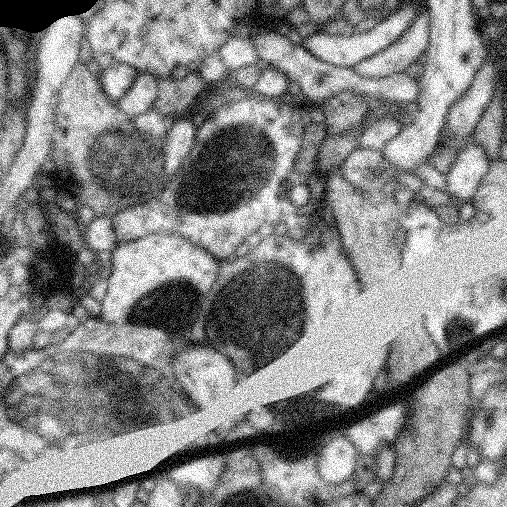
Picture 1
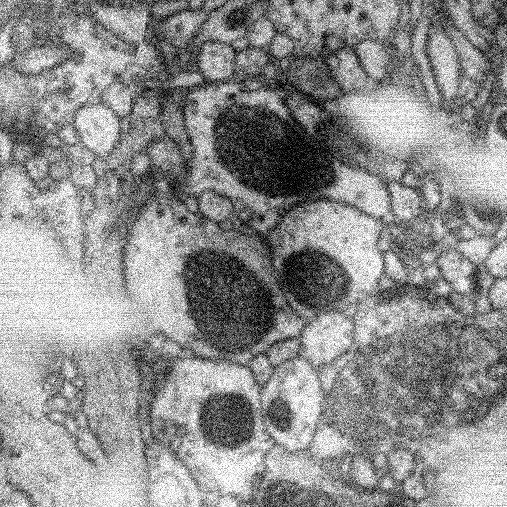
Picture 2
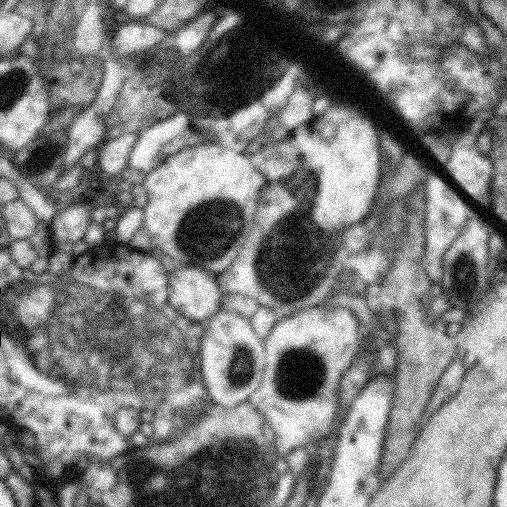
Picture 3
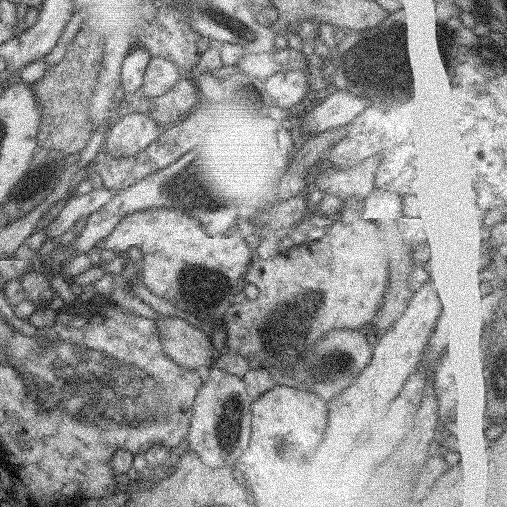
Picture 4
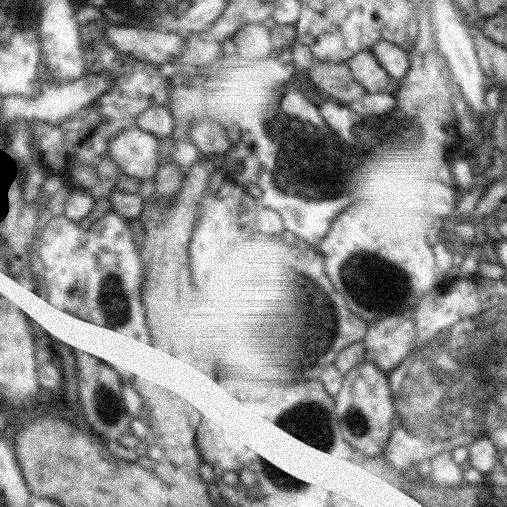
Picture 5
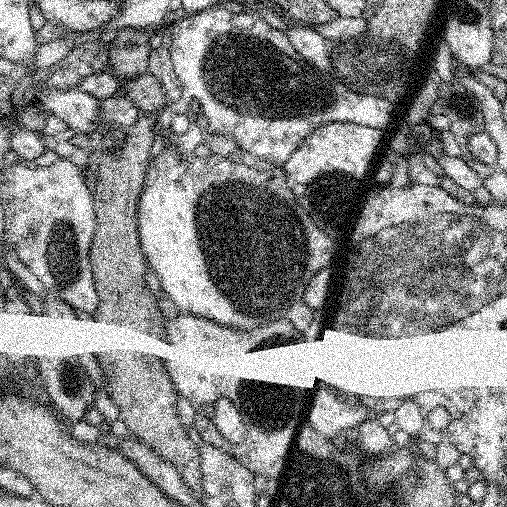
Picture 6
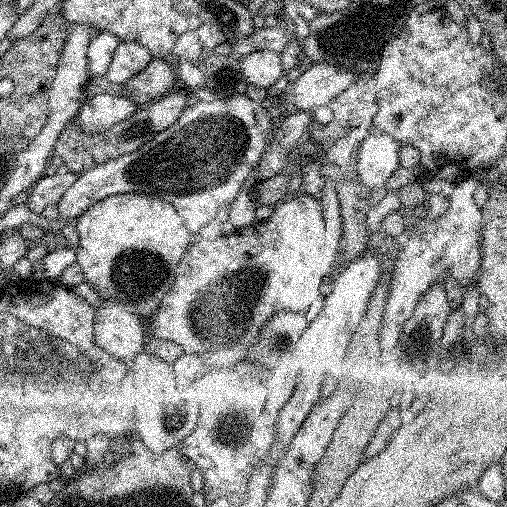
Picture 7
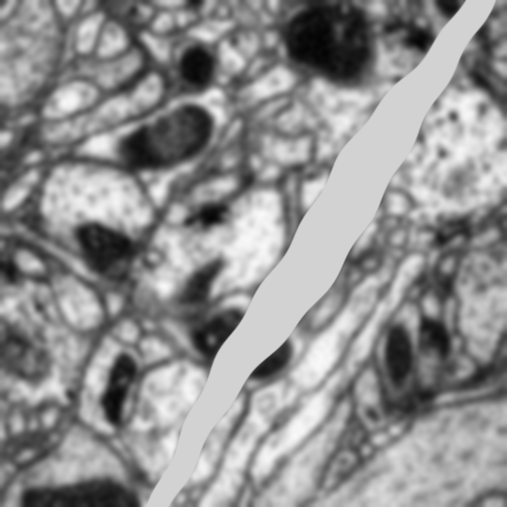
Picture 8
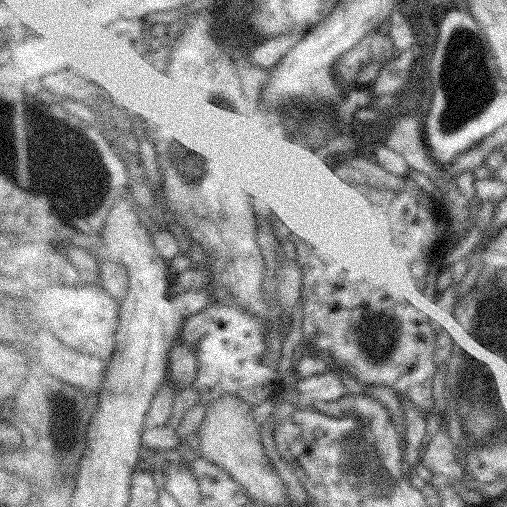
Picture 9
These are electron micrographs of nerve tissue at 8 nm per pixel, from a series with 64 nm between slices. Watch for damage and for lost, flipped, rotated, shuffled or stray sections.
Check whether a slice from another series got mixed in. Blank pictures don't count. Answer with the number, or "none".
9

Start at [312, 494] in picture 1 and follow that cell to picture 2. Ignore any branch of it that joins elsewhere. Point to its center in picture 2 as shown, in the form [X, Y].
[224, 447]

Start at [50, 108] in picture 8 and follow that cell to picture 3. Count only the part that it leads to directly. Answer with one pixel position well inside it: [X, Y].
[134, 37]

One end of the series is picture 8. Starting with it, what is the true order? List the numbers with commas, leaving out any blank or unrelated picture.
8, 4, 7, 3, 2, 5, 6, 1

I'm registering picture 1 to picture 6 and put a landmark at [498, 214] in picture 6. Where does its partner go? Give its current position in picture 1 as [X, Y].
[28, 355]

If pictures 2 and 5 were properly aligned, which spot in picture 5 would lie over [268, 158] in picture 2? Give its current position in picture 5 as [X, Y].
[307, 164]

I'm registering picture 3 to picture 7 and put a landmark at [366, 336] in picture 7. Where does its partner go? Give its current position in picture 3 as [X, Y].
[411, 263]

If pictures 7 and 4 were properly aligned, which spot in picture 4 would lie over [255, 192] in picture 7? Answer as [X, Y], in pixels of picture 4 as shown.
[277, 212]

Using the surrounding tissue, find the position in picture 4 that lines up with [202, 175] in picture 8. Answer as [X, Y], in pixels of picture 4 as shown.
[256, 206]

